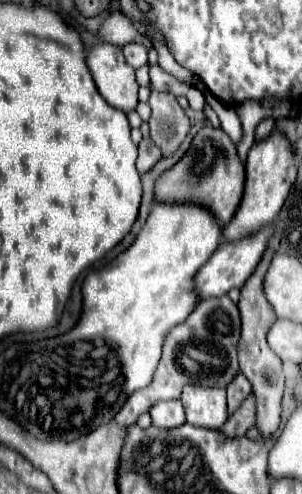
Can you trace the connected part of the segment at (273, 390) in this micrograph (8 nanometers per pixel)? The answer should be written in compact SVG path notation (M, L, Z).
M266 250L266 256L262 256L262 262L258 264L254 276L250 276L250 280L246 280L242 294L240 294L240 302L238 302L238 310L240 310L240 318L242 318L242 334L240 334L240 342L238 342L238 362L240 362L240 370L246 374L248 382L252 384L252 394L256 400L256 428L258 428L262 440L272 438L280 426L282 388L284 388L282 362L278 360L278 356L274 356L274 352L270 352L270 348L266 344L266 334L268 334L270 326L276 322L274 310L270 308L270 304L266 304L266 300L262 296L262 272L266 272L266 264L270 264L270 256L272 256L272 252Z

